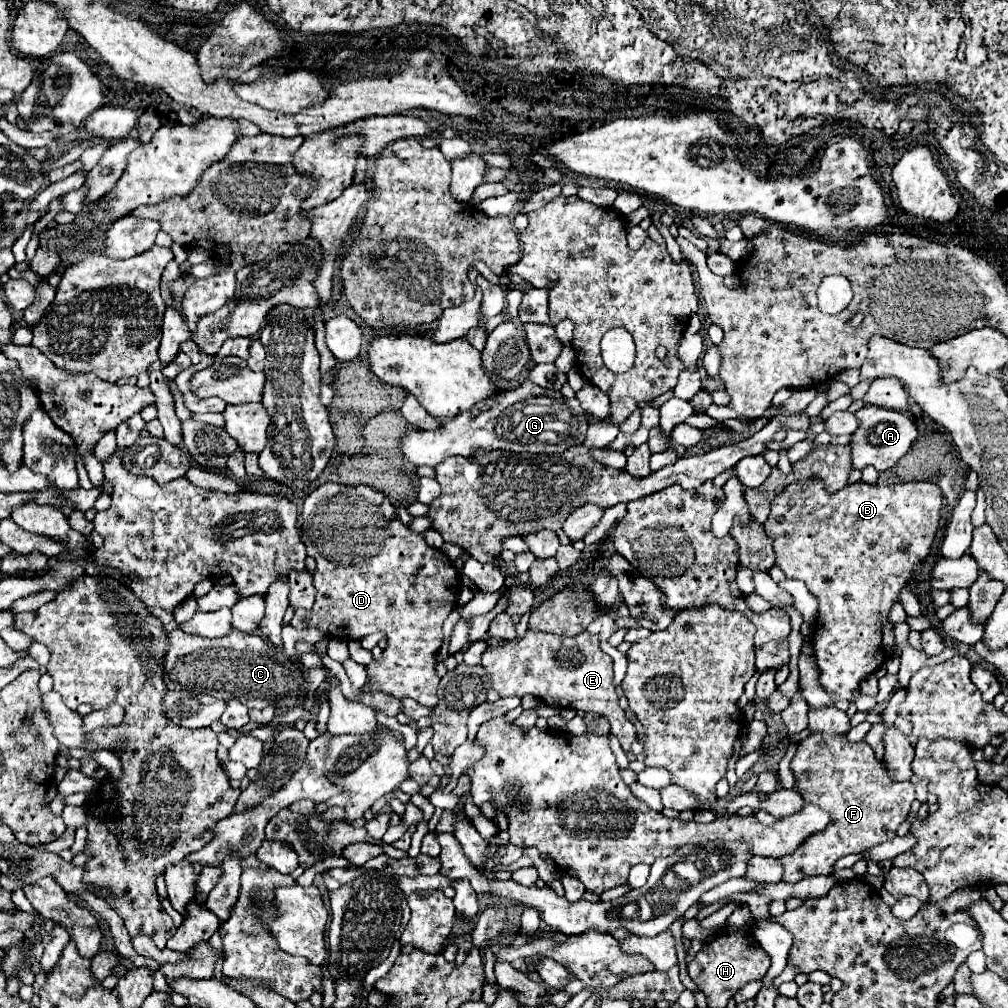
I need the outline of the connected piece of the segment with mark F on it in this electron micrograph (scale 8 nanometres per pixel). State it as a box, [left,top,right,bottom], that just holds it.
[781,708,915,884]

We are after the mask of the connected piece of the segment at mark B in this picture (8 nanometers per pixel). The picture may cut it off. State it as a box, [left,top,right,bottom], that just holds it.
[765,480,943,700]

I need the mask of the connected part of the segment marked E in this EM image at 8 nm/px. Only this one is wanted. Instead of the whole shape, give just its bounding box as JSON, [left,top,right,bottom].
[483,632,635,750]

